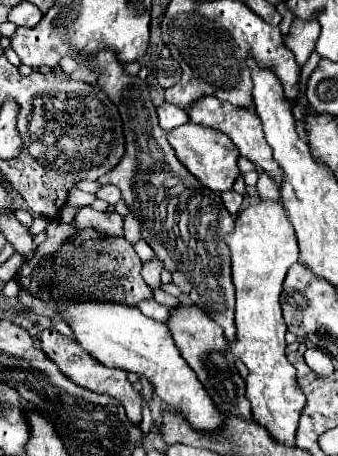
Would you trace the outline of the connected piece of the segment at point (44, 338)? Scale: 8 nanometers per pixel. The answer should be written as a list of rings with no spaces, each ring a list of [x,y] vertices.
[[[48,328],[40,334],[40,346],[42,350],[46,352],[46,356],[50,360],[56,362],[56,366],[60,368],[60,372],[64,372],[72,382],[84,386],[84,388],[90,388],[90,390],[96,390],[96,392],[108,392],[110,396],[114,396],[116,400],[122,402],[122,406],[126,408],[126,414],[128,418],[132,418],[132,422],[138,422],[142,420],[142,412],[140,412],[140,406],[142,406],[142,396],[140,392],[136,392],[128,380],[128,372],[122,370],[122,368],[110,368],[110,366],[104,366],[100,364],[96,358],[92,358],[74,338],[68,338],[68,336],[62,336],[58,330],[54,328]]]

